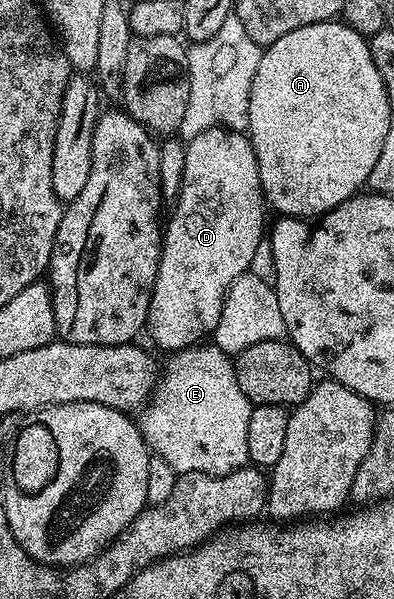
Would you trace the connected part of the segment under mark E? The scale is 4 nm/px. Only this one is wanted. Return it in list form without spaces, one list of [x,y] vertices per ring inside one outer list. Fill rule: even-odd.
[[[201,342],[167,357],[168,365],[162,368],[158,387],[151,401],[144,405],[138,416],[138,427],[149,449],[166,458],[177,474],[182,472],[209,472],[211,476],[225,476],[249,463],[246,434],[253,404],[238,386],[233,357],[215,342]]]

